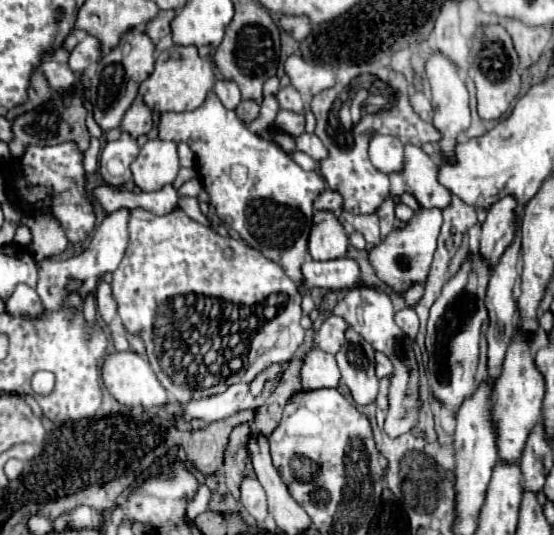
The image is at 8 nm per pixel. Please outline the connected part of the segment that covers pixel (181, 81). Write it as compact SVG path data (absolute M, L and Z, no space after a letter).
M172 46L156 58L154 72L140 84L138 96L154 112L184 112L196 110L208 90L214 88L214 66L210 60L202 60L194 46Z

